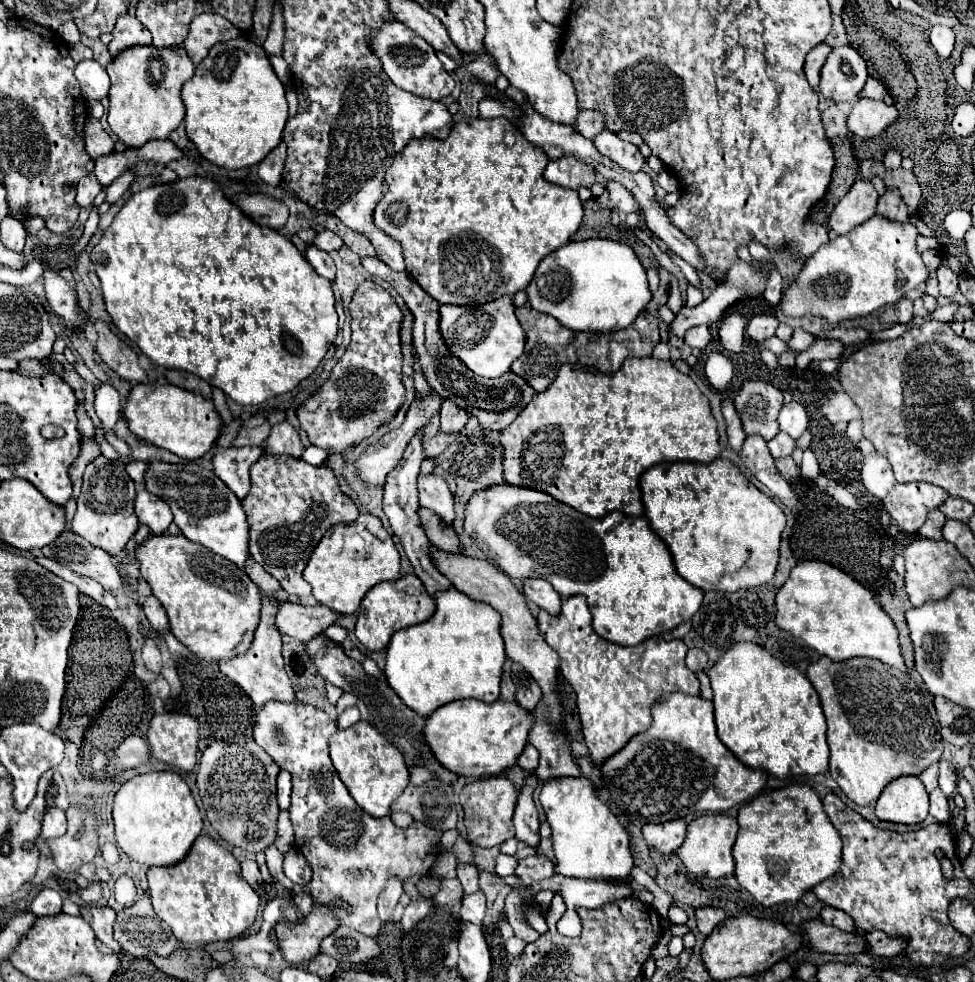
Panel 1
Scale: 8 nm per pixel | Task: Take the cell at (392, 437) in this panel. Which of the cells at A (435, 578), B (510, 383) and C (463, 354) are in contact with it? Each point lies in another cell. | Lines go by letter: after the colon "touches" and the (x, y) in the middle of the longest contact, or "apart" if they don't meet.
A: touches (403, 453)
B: touches (439, 396)
C: apart

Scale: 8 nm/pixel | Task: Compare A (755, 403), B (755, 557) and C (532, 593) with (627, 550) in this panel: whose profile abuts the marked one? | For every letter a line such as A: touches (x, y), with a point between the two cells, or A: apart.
A: apart
B: touches (670, 555)
C: touches (546, 581)

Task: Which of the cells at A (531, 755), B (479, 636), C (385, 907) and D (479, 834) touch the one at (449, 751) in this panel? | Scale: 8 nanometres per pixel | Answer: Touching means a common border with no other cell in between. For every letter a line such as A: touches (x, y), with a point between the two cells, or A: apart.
A: touches (521, 753)
B: touches (463, 699)
C: apart
D: touches (487, 776)

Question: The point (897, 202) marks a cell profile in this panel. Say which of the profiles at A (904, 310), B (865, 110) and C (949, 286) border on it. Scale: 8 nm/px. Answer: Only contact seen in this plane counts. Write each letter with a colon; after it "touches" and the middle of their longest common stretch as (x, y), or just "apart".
A: apart
B: apart
C: apart

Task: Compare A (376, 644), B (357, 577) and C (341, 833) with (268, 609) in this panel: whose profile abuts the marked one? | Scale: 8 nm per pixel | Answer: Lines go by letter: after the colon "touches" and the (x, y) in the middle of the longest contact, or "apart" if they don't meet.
A: apart
B: apart
C: touches (277, 701)

